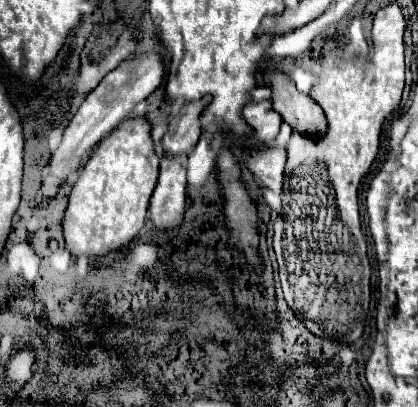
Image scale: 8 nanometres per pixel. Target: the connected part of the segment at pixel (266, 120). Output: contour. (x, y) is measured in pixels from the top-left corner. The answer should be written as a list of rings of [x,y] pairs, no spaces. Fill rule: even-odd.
[[[267,100],[245,104],[241,116],[243,116],[243,120],[247,122],[247,126],[251,128],[253,138],[259,140],[259,142],[269,144],[269,142],[273,142],[275,136],[279,134],[281,116],[279,116],[273,108],[267,110]]]

